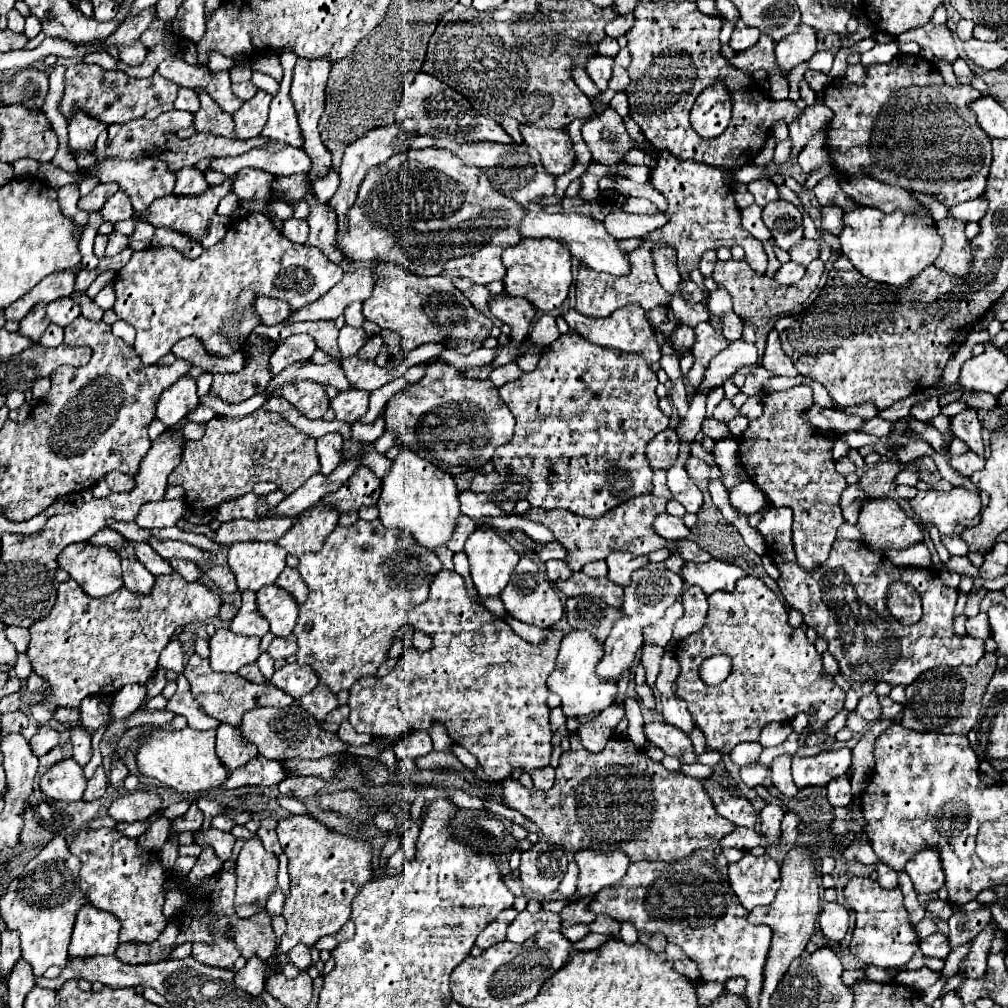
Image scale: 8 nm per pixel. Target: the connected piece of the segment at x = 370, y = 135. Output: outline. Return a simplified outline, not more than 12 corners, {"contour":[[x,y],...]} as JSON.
{"contour":[[414,122],[374,128],[344,150],[340,186],[330,198],[344,224],[368,168],[386,162],[392,138]]}

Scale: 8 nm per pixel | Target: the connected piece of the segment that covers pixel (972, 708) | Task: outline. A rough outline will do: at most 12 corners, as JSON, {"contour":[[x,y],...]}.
{"contour":[[996,654],[906,686],[900,724],[966,736]]}

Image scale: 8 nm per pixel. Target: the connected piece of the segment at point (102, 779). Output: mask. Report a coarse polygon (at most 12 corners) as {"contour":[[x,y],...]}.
{"contour":[[96,768],[88,780],[82,800],[100,798],[106,792],[108,778],[104,768]]}

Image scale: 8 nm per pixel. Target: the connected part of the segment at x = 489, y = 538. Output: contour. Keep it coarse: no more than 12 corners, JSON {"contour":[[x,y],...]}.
{"contour":[[494,530],[464,546],[478,596],[506,588],[520,554]]}

